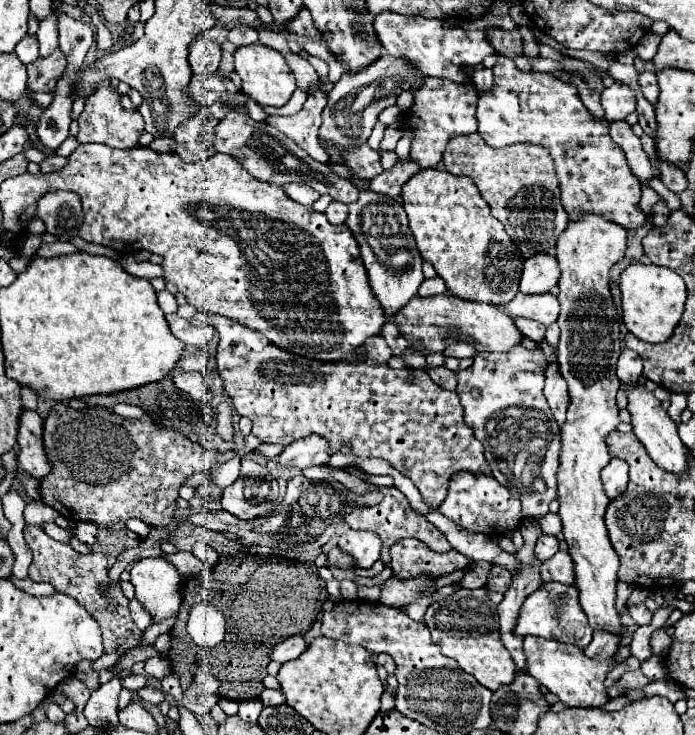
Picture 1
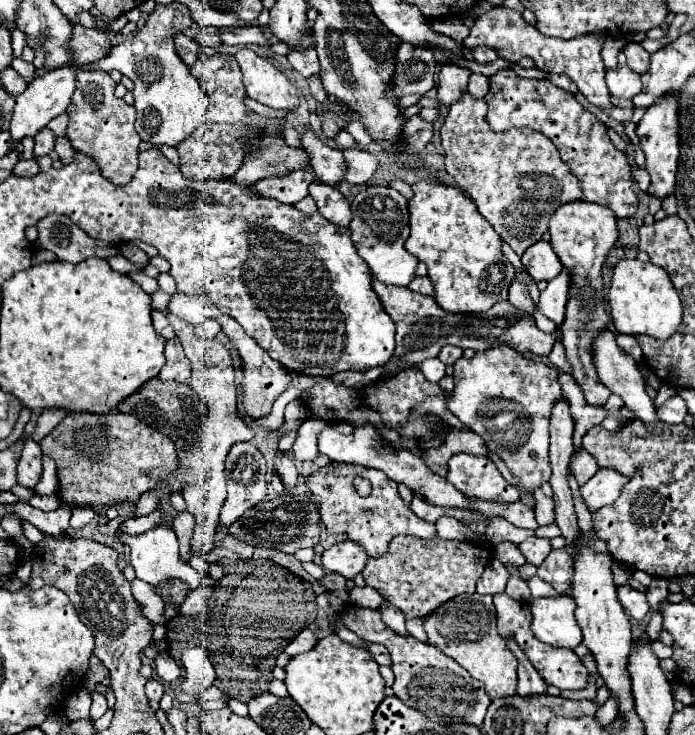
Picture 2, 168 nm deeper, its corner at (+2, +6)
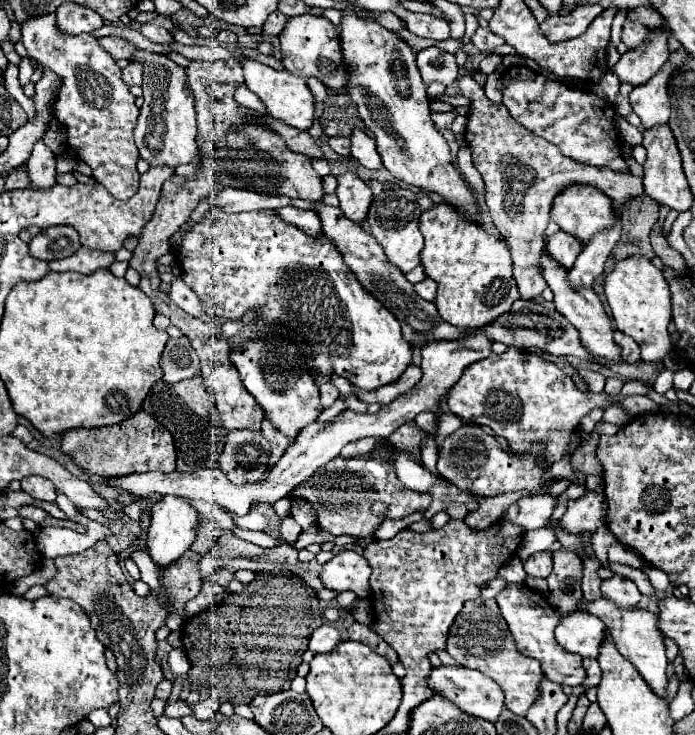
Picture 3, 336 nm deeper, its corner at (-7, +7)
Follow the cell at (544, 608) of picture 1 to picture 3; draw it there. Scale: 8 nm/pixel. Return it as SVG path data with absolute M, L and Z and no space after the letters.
M575 610L561 614L561 622L555 628L555 638L569 652L581 654L583 658L597 658L599 646L603 642L603 630L605 624L597 620L597 616Z

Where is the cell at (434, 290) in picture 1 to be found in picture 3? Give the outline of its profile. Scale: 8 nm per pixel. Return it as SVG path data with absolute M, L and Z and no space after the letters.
M425 278L423 282L417 282L417 284L415 284L415 292L417 292L421 298L433 302L433 300L435 300L435 292L437 292L437 282Z

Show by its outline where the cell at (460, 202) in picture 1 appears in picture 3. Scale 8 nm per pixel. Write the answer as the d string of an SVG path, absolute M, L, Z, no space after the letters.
M439 202L421 214L419 230L425 238L425 246L421 250L421 262L425 266L425 274L437 282L435 304L443 320L447 320L457 328L481 328L493 322L499 314L509 312L511 304L519 300L519 290L511 272L511 252L505 242L491 236L483 226L467 222L457 208Z

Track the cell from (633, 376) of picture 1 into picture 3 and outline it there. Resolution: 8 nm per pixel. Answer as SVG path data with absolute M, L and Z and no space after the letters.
M615 332L615 340L617 340L617 344L621 346L623 356L625 356L625 360L627 360L629 364L633 364L633 362L639 360L639 348L637 348L637 342L635 342L633 338L625 336L623 332Z

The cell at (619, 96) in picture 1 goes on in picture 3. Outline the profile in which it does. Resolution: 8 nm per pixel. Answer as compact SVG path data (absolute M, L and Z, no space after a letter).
M649 36L649 44L629 50L621 56L621 60L611 68L611 72L631 86L641 86L645 80L651 80L659 72L659 68L667 62L667 36Z

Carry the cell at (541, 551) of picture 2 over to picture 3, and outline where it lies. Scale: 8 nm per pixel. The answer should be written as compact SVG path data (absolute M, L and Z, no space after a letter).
M543 550L543 552L535 552L533 556L529 556L529 560L523 562L525 564L525 572L529 576L537 576L537 578L547 578L551 574L553 568L553 552Z

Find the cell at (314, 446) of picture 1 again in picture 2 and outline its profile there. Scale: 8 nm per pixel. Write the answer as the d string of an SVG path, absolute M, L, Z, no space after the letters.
M362 419L360 427L354 429L354 433L350 435L342 435L338 433L332 425L326 427L320 437L318 437L318 449L320 453L328 455L332 461L340 461L340 463L354 463L354 465L362 465L362 467L370 467L370 469L380 469L384 471L392 481L396 483L404 483L410 491L414 491L416 495L420 495L424 501L436 505L436 507L456 507L456 509L466 509L466 511L476 511L480 515L486 517L502 517L506 521L510 521L516 527L522 529L536 529L536 517L534 517L534 509L524 505L522 501L514 501L514 503L500 503L500 501L484 501L484 499L472 499L468 495L464 495L462 491L458 491L446 477L436 475L420 455L412 453L410 449L396 449L394 445L390 445L386 439L382 439L382 435L376 431L376 423L370 419Z

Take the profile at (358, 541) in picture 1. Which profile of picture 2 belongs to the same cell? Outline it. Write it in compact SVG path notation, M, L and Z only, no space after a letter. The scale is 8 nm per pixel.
M342 541L322 553L322 567L344 579L354 579L366 567L366 553L354 541Z

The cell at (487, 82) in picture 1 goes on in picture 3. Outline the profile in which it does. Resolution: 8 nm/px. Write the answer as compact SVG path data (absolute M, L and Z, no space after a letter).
M477 28L473 40L471 40L481 52L493 52L497 46L505 44L499 36L495 36L489 28Z

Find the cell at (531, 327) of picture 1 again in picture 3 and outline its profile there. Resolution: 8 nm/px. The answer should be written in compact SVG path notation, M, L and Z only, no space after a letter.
M469 74L461 76L457 86L459 92L471 100L463 136L471 148L473 164L485 180L485 202L497 230L503 234L511 250L513 278L519 286L521 300L535 300L547 288L545 278L541 278L539 256L545 248L545 228L551 220L551 206L555 196L559 196L569 186L585 184L605 192L615 206L623 206L631 198L643 194L643 182L631 174L617 174L609 168L585 166L563 156L555 144L513 122L507 108L501 102L491 102L485 96L485 90Z

